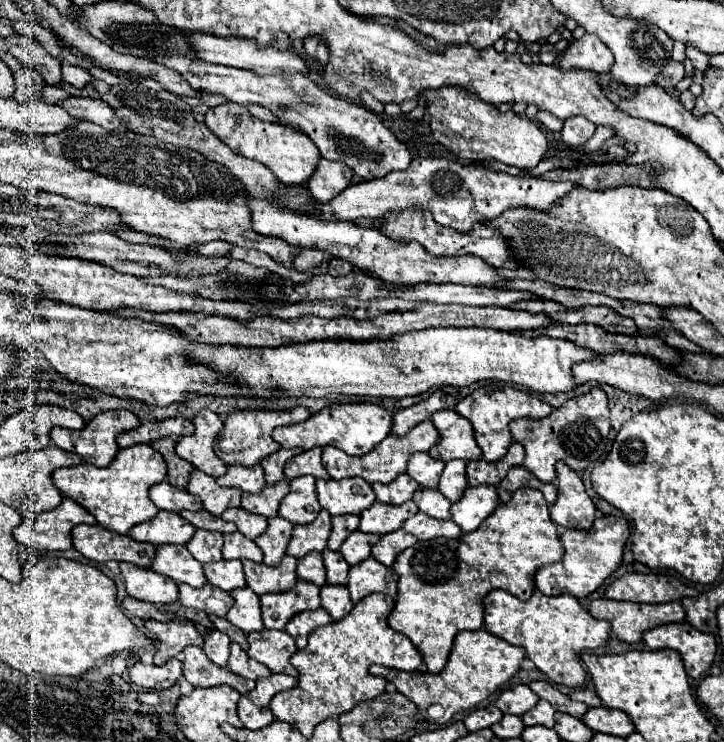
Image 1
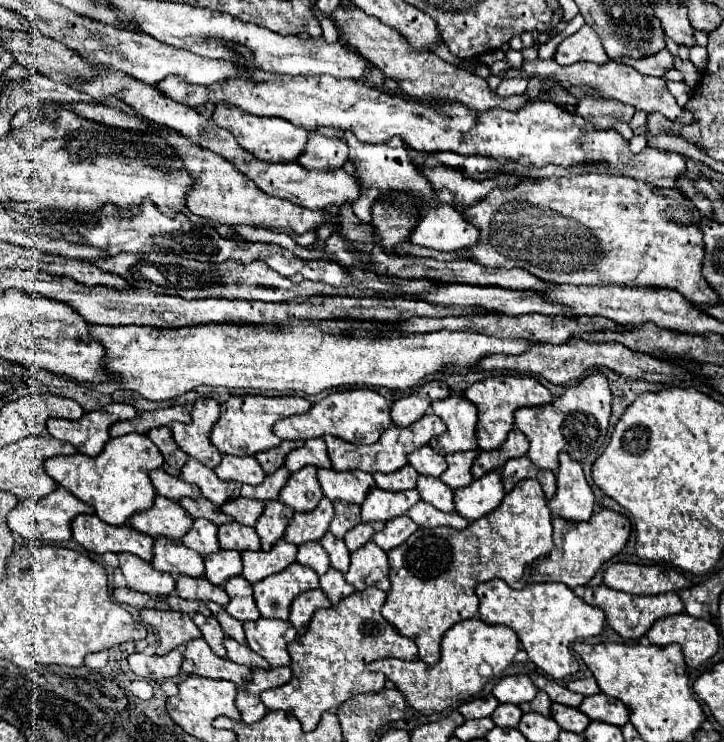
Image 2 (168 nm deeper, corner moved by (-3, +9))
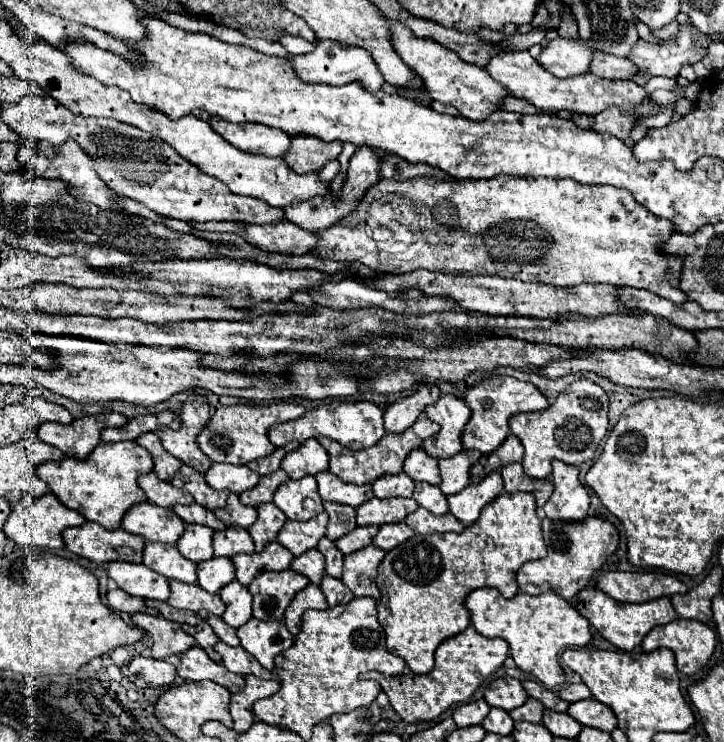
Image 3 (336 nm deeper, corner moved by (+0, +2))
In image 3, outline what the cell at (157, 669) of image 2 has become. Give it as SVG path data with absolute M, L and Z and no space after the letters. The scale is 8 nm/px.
M134 657L128 663L128 679L136 687L168 687L176 681L176 667L158 659Z

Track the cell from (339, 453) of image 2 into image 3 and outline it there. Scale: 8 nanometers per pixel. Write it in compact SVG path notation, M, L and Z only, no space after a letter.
M422 417L418 419L412 427L408 427L404 433L386 433L376 445L372 445L370 449L362 449L362 451L352 451L342 447L340 443L336 443L334 439L328 437L318 437L318 443L328 451L330 455L330 471L340 477L346 483L356 483L356 485L364 485L364 483L374 483L378 477L386 475L386 473L400 473L402 471L402 463L406 459L406 455L414 449L420 447L424 439L434 437L434 433L438 433L438 423Z

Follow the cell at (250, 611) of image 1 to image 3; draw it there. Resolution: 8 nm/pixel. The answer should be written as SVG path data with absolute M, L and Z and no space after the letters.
M232 581L226 587L222 587L220 599L226 603L226 613L222 615L222 619L230 627L238 629L252 617L252 595L238 581Z

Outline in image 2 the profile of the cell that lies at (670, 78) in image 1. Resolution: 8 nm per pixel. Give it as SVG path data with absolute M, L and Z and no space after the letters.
M663 50L649 58L641 58L641 62L629 62L629 66L637 68L641 74L663 78L673 68L673 54L669 50Z

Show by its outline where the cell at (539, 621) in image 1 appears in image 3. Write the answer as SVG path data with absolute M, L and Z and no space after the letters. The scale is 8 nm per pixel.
M474 589L466 597L466 609L470 611L470 621L480 635L488 639L504 639L516 667L534 675L548 689L564 683L564 671L558 661L560 651L580 649L592 639L590 623L568 601L550 591L542 595L516 593L512 599L506 599L498 589Z

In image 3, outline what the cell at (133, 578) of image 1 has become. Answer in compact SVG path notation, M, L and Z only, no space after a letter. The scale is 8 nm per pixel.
M112 561L106 565L110 579L116 581L120 589L126 593L140 597L140 599L156 599L156 601L168 601L170 587L168 579L158 575L156 571L148 569L142 563L124 563L124 561Z

